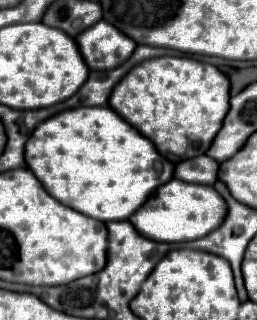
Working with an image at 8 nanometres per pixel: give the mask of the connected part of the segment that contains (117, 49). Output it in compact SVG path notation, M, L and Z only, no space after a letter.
M99 20L93 28L81 32L75 42L89 70L113 70L121 66L137 46L129 36L105 20Z

